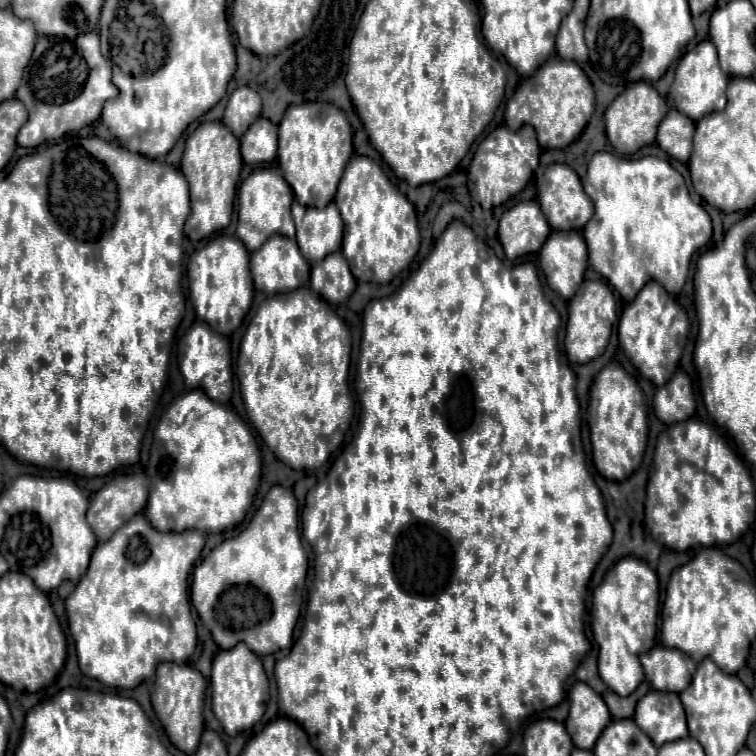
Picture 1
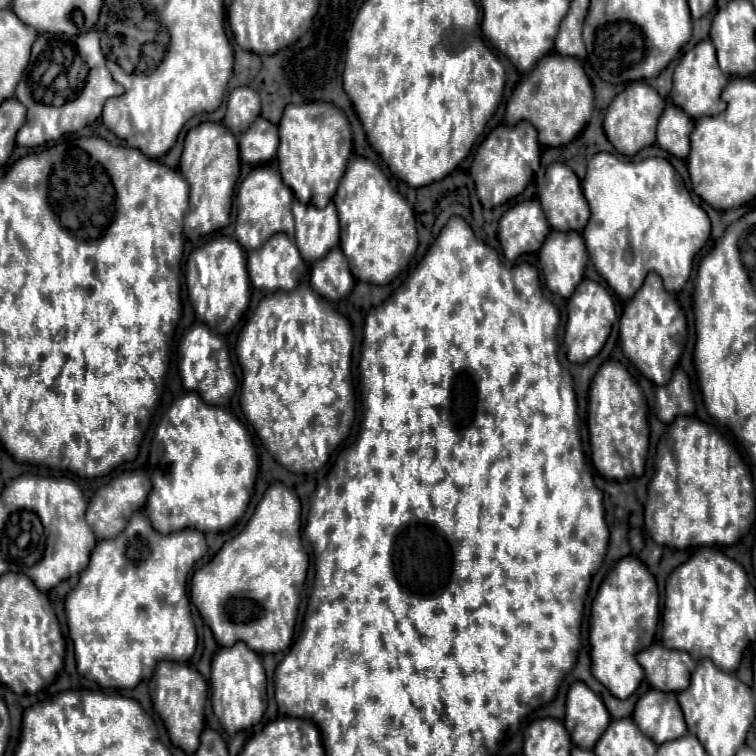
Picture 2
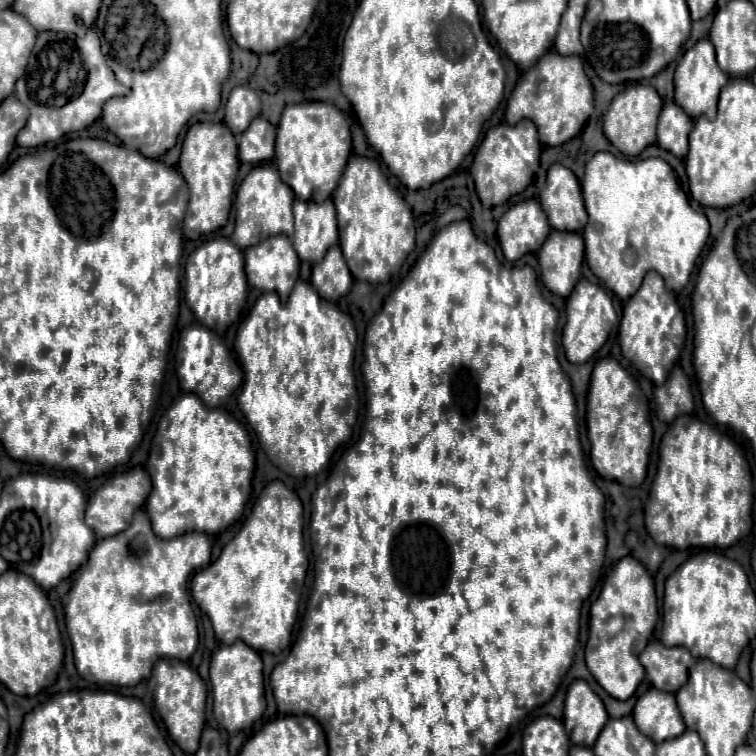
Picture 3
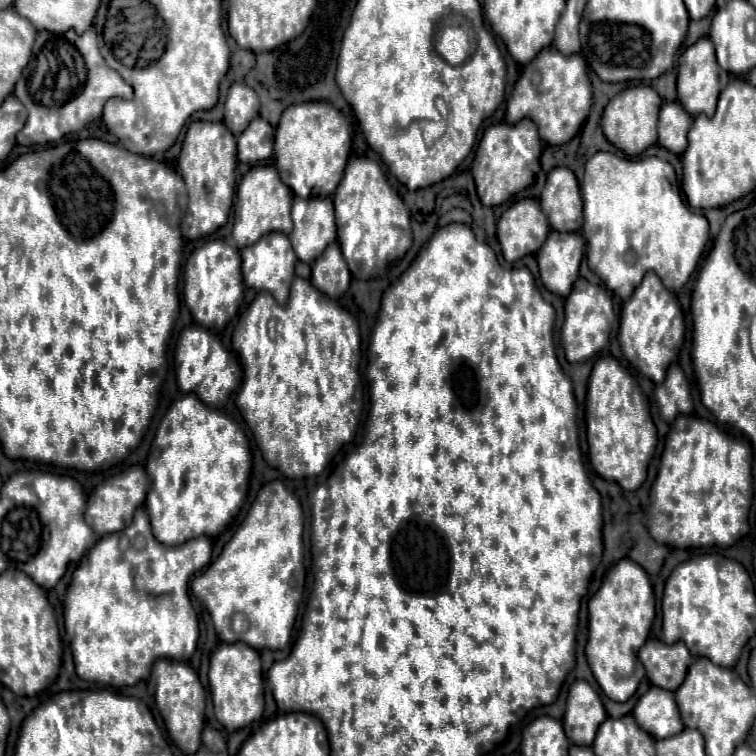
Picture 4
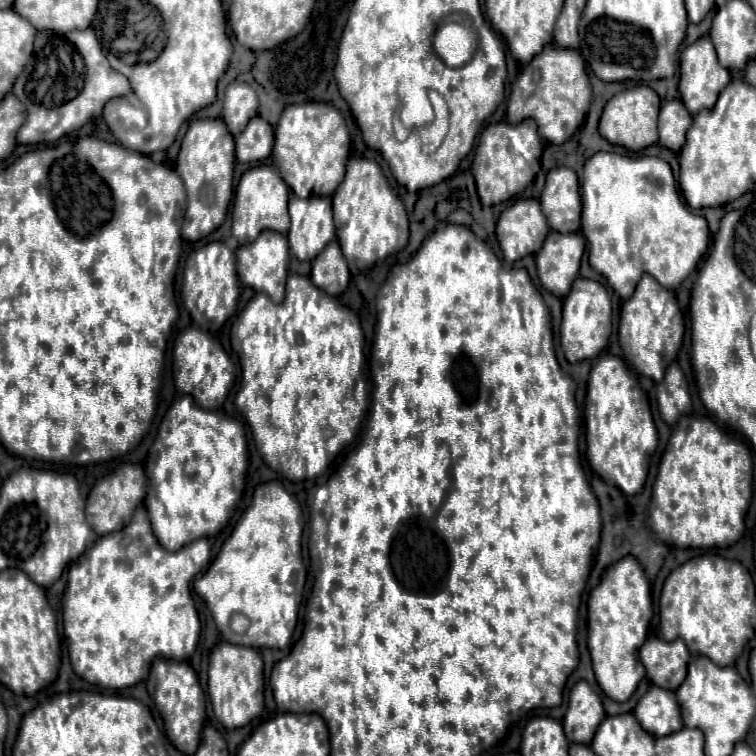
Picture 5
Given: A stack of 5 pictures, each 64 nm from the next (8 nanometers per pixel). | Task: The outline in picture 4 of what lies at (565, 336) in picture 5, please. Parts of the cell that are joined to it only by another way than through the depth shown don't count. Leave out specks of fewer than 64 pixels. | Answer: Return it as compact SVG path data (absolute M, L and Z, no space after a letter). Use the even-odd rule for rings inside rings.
M578 278L570 296L564 304L564 324L562 324L562 346L566 352L568 362L584 362L592 356L596 356L608 342L610 336L610 322L614 320L612 312L612 300L606 292L606 288L592 284L584 278Z

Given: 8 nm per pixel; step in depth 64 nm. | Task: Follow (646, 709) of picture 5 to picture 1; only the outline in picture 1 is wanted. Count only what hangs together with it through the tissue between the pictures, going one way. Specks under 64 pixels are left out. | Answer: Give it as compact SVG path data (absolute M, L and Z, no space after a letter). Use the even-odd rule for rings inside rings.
M650 690L638 702L634 722L644 728L658 748L689 734L684 708L674 692Z

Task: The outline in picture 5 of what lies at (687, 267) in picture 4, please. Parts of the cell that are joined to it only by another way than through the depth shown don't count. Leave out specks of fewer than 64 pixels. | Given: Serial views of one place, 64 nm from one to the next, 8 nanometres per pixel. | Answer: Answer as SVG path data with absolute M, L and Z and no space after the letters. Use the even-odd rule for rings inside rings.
M598 152L598 154L594 154L594 156L584 164L582 204L584 204L584 208L582 208L582 234L584 234L584 238L586 238L588 244L590 244L590 266L592 266L596 272L604 274L604 276L608 278L608 284L614 288L614 292L616 292L620 298L624 298L624 300L626 300L628 296L632 296L632 288L636 288L636 284L638 284L638 280L640 280L640 276L642 276L644 272L656 276L656 280L660 280L660 284L664 284L664 288L676 290L676 288L680 286L680 282L696 268L700 256L702 256L702 254L706 252L706 248L708 248L708 224L706 224L706 220L704 220L702 216L690 212L690 210L682 204L682 200L680 200L680 196L678 196L678 190L676 190L676 180L674 180L672 168L668 166L668 162L664 162L664 160L656 158L656 156L628 156L628 154L622 156L622 154L616 154L616 152Z

